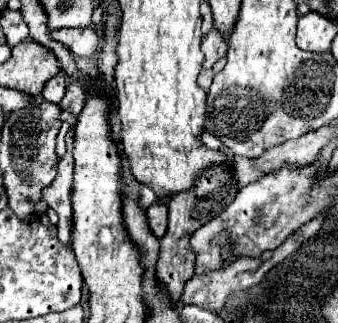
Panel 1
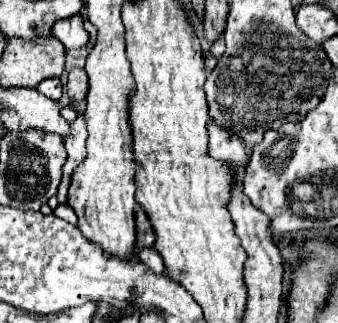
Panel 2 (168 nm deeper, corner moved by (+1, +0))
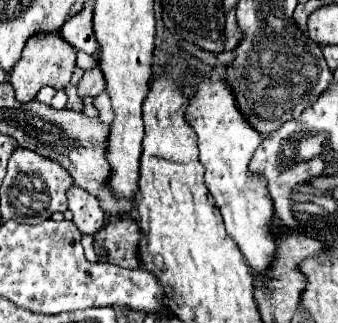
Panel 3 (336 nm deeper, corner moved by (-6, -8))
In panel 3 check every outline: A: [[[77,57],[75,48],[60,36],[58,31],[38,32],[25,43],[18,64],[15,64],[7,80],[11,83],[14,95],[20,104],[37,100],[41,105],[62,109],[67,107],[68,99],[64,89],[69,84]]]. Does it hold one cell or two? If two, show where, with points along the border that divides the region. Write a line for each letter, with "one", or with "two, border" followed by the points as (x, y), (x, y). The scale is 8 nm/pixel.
A: two, border (63, 90), (44, 86), (34, 96), (34, 99)

